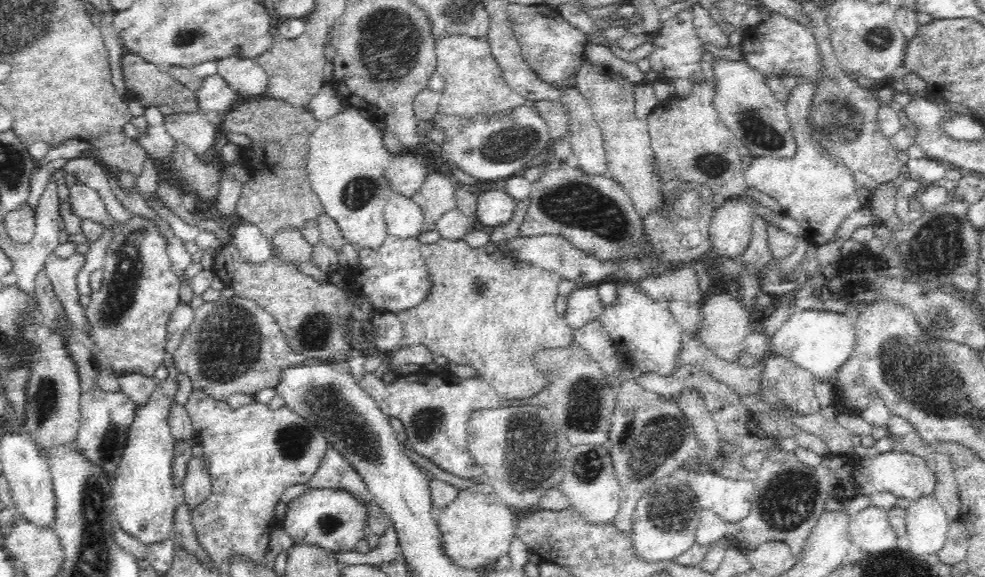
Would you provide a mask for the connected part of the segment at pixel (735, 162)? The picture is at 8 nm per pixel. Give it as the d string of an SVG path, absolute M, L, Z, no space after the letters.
M706 80L704 84L694 84L690 98L668 100L654 108L648 116L648 128L652 138L652 148L656 152L658 174L664 182L698 182L700 186L710 186L714 194L722 198L744 198L750 188L744 176L746 158L738 154L740 140L724 124L718 110L714 108L716 88Z

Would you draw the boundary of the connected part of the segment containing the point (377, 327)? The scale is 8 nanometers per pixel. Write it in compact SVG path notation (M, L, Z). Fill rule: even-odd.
M376 314L372 318L374 342L380 352L396 352L404 338L404 326L396 314Z

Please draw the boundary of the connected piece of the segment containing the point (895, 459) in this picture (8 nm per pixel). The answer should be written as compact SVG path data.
M892 450L892 452L864 458L860 464L856 464L854 480L858 486L858 494L868 494L874 490L888 490L896 498L908 498L910 502L914 502L916 498L932 496L938 484L938 476L928 466L928 460L910 452L904 452L904 450Z

